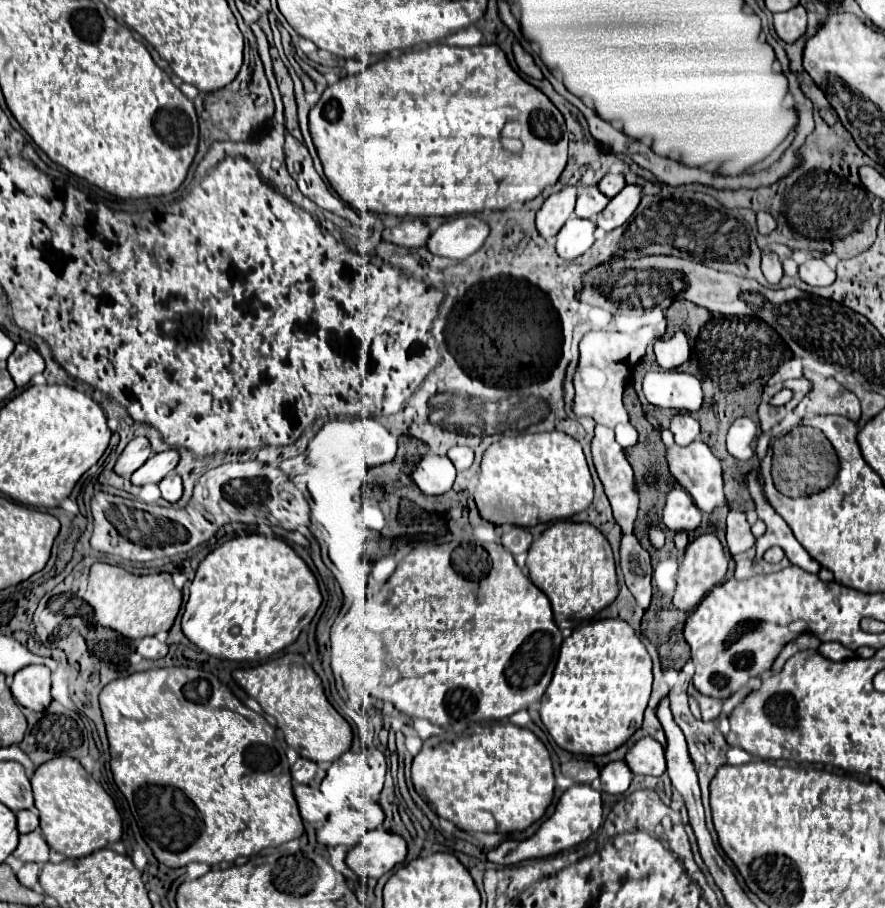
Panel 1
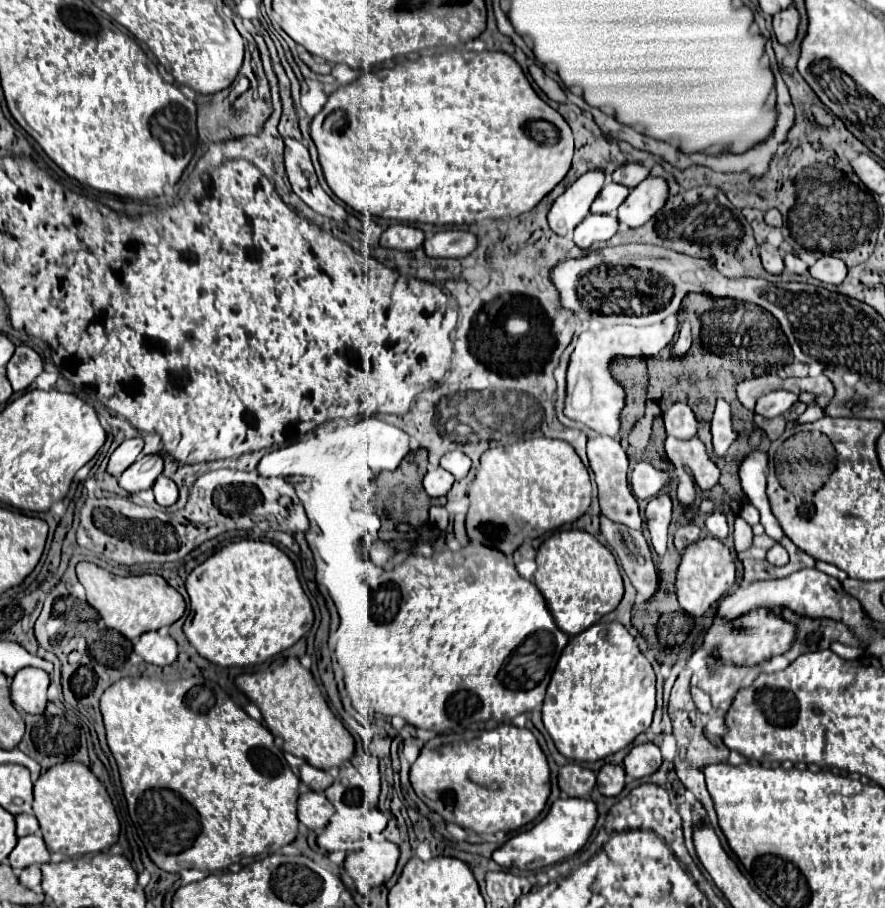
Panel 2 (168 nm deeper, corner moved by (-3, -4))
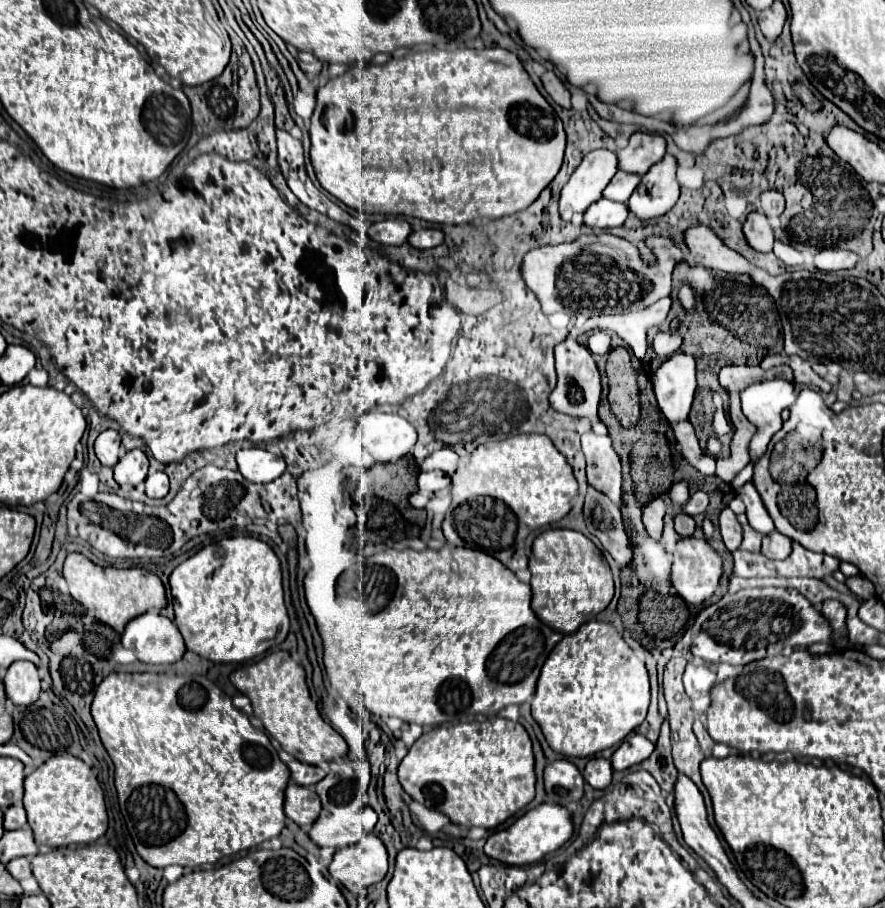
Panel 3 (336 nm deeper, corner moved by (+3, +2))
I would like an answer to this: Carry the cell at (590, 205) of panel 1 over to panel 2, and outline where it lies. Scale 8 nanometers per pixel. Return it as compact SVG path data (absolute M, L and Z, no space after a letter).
M609 181L603 191L599 193L599 197L595 199L595 203L591 205L591 213L609 213L609 215L617 215L619 205L627 199L629 195L629 187L623 187L621 183Z

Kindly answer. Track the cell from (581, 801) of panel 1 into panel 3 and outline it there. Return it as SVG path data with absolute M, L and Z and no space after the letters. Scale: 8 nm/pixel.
M541 803L535 809L527 811L523 817L519 817L511 827L495 831L485 843L485 853L507 865L535 863L543 855L559 849L565 841L571 839L571 835L573 835L573 817L569 809L555 803Z

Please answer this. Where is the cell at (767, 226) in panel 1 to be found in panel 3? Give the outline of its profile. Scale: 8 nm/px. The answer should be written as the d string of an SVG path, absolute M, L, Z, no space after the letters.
M765 191L761 193L761 205L759 205L759 211L767 217L777 217L781 215L785 209L785 199L779 191Z

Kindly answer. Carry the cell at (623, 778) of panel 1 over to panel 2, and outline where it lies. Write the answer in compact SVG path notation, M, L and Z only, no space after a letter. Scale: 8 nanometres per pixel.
M603 765L597 773L597 789L605 797L615 797L625 785L625 771L619 765Z

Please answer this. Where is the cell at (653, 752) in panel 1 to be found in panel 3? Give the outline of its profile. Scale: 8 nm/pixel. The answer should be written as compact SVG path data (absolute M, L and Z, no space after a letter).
M631 735L613 753L611 763L617 771L623 771L623 769L629 769L633 765L643 763L653 753L653 749L655 749L655 745L649 739L645 739L643 735Z

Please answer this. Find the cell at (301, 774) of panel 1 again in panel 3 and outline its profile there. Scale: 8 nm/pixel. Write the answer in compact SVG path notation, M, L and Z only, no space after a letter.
M293 759L289 763L289 771L291 771L291 781L297 785L303 785L303 787L313 787L327 775L321 767L313 767L313 765L301 763L297 759Z

